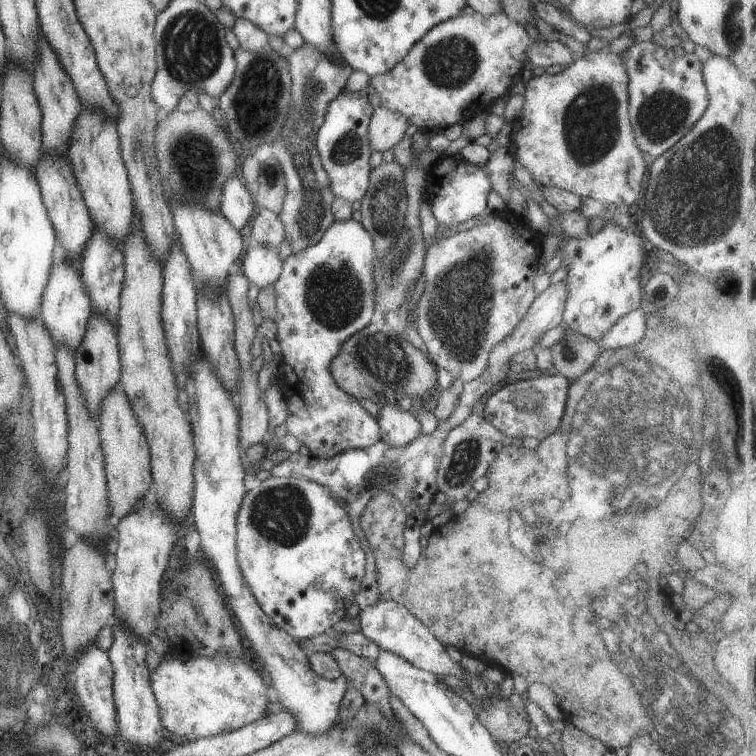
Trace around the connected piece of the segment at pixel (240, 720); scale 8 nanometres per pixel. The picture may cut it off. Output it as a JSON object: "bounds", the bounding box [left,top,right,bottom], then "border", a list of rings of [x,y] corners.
{"bounds":[149,654,274,740],"border":[[[218,654],[214,658],[162,659],[149,677],[166,730],[194,740],[229,733],[264,718],[274,697],[261,674],[241,658]]]}

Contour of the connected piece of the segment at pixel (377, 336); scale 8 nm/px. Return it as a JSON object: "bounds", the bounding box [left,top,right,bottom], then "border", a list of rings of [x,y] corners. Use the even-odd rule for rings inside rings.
{"bounds":[330,315,438,406],"border":[[[378,315],[342,344],[340,354],[330,362],[330,374],[346,394],[359,401],[371,400],[380,406],[398,402],[402,396],[428,398],[438,382],[438,370],[430,359],[404,338],[402,329],[391,328],[385,317]]]}

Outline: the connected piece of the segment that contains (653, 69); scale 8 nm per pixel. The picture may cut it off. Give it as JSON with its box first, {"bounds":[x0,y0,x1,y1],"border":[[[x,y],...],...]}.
{"bounds":[621,41,708,158],"border":[[[651,41],[635,43],[621,56],[629,77],[629,118],[636,136],[636,145],[642,153],[656,158],[677,144],[708,107],[708,94],[702,75],[703,63],[695,53],[685,52],[684,56],[678,58],[672,49],[656,46]]]}

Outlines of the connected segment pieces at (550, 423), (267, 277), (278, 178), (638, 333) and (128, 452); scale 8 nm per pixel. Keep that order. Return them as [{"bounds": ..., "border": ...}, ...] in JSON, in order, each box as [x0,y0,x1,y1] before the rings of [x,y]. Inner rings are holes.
[{"bounds":[482,374,570,441],"border":[[[560,374],[556,376],[540,376],[535,380],[526,380],[516,382],[512,385],[503,385],[502,390],[498,390],[496,394],[492,394],[487,399],[482,416],[490,422],[505,438],[511,440],[513,438],[526,437],[535,438],[538,441],[544,440],[553,434],[560,425],[562,416],[565,412],[570,382]],[[533,389],[543,397],[543,403],[534,411],[524,411],[520,409],[513,400],[513,395]]]},{"bounds":[243,244,284,290],"border":[[[264,244],[250,246],[243,262],[244,274],[249,284],[254,284],[262,290],[276,282],[284,264],[279,252],[279,248],[274,246],[264,246]]]},{"bounds":[254,157,286,215],"border":[[[272,157],[261,163],[257,181],[259,188],[254,196],[255,204],[279,215],[286,198],[286,177],[278,159]]]},{"bounds":[598,308,649,350],"border":[[[638,308],[628,312],[625,316],[622,316],[605,334],[602,339],[598,341],[598,344],[604,350],[616,350],[620,348],[636,347],[643,343],[644,334],[647,332],[646,320],[649,313],[642,308]]]},{"bounds":[99,390,154,520],"border":[[[112,390],[102,400],[99,432],[100,440],[102,440],[102,452],[104,452],[109,511],[112,518],[117,520],[130,514],[142,498],[148,497],[149,493],[152,493],[154,486],[149,444],[126,394]]]}]

